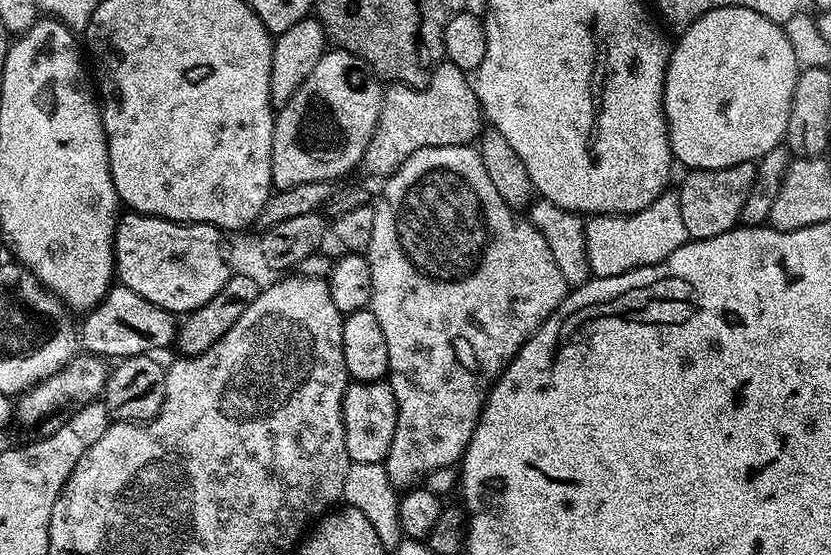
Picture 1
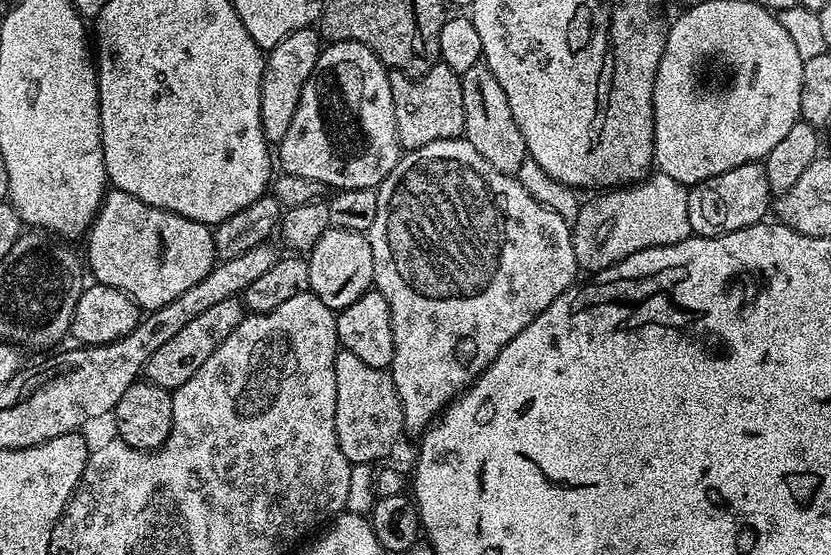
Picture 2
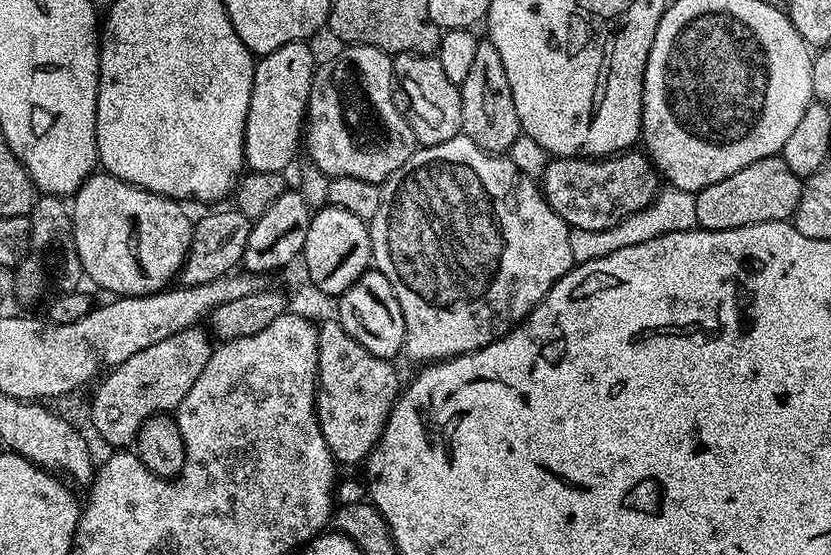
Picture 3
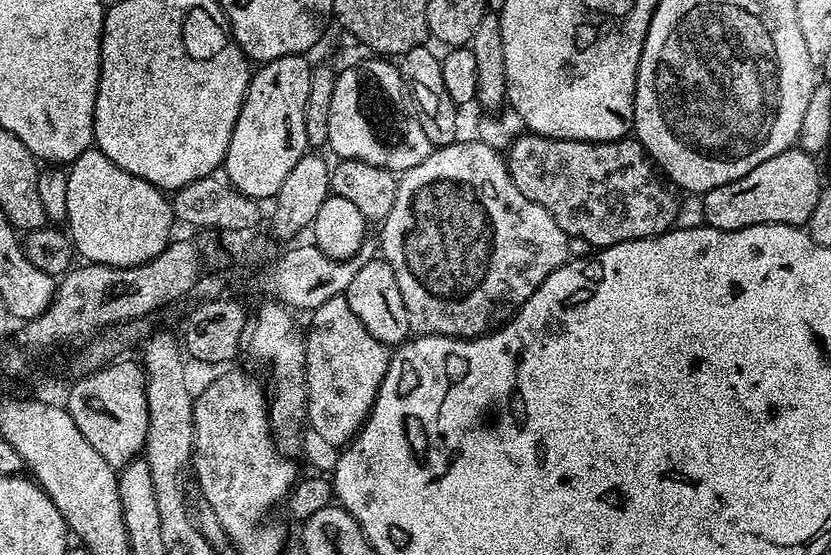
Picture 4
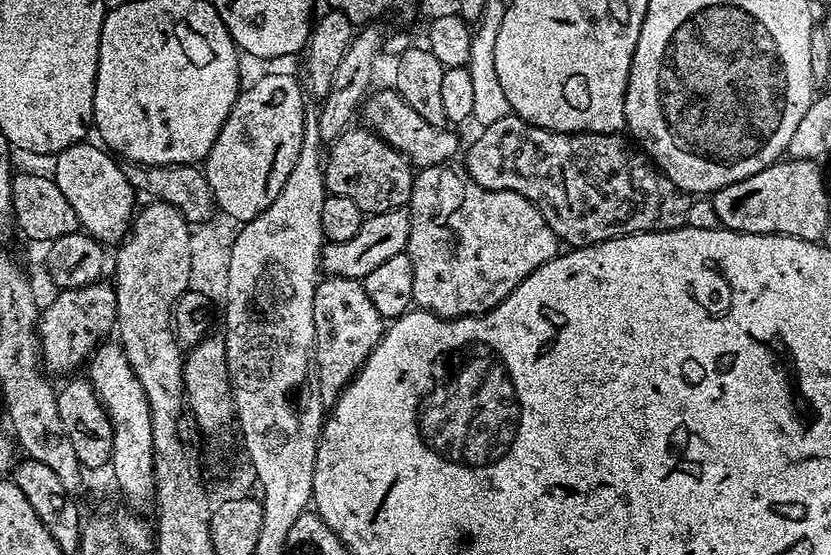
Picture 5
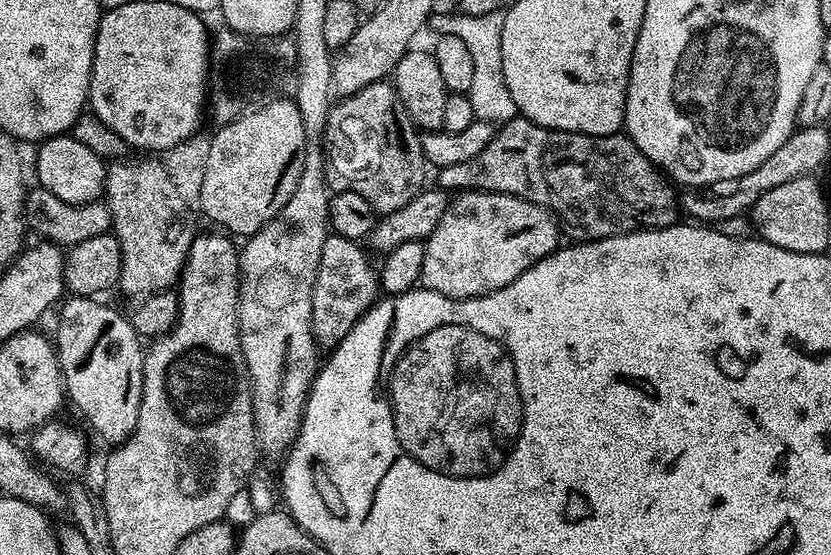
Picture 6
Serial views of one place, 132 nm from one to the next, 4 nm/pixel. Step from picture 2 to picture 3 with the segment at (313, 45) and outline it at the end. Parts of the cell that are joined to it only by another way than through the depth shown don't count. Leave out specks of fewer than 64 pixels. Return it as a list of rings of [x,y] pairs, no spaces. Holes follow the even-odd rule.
[[[299,40],[286,42],[286,46],[278,46],[270,54],[256,60],[254,70],[254,86],[248,107],[248,117],[244,127],[244,162],[253,172],[279,172],[285,171],[284,167],[296,156],[296,147],[302,144],[302,129],[306,124],[308,99],[312,76],[316,73],[318,59],[312,53],[311,43]]]

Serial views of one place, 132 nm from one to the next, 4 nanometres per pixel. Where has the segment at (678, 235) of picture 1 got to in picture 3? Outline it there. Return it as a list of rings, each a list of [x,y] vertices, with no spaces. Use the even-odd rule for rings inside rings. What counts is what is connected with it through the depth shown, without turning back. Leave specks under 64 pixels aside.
[[[671,186],[656,193],[656,197],[638,214],[630,214],[622,222],[610,226],[606,230],[570,231],[570,254],[576,264],[585,264],[594,258],[606,258],[606,254],[614,254],[614,250],[622,250],[626,246],[638,246],[638,242],[650,242],[650,238],[658,238],[671,232],[690,232],[697,227],[698,206],[693,193],[678,190]]]

